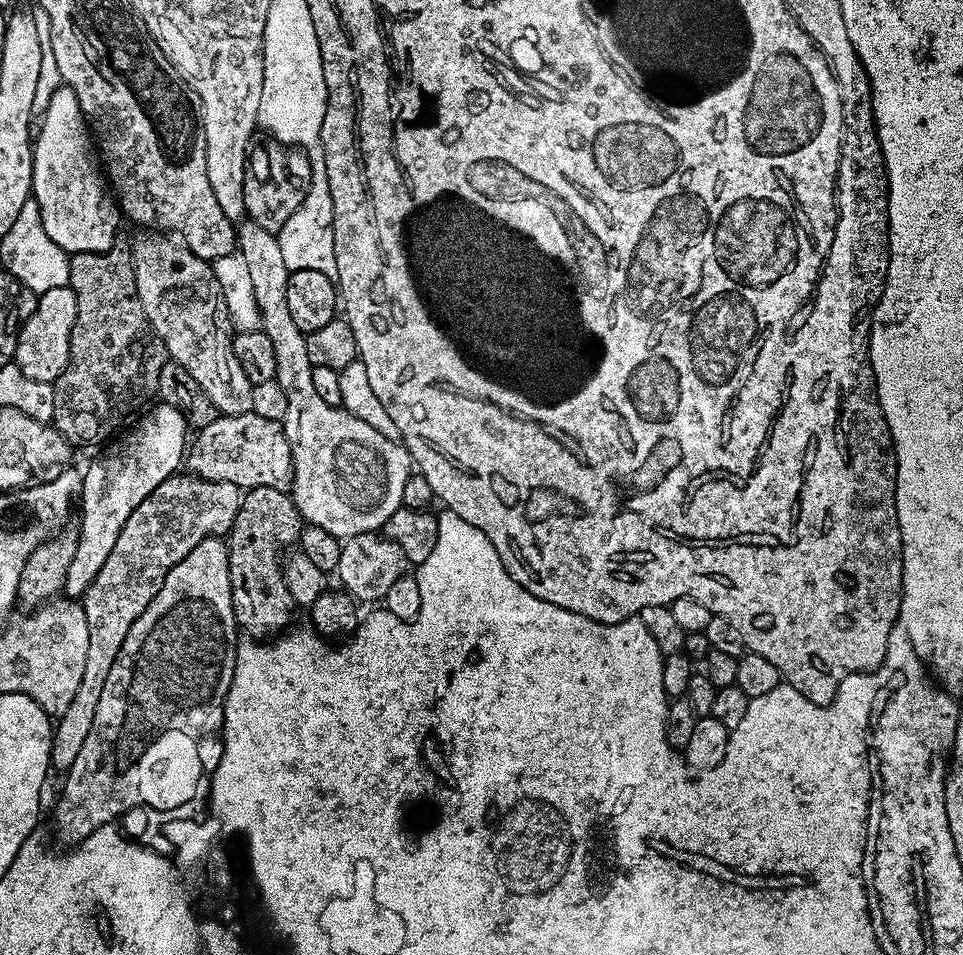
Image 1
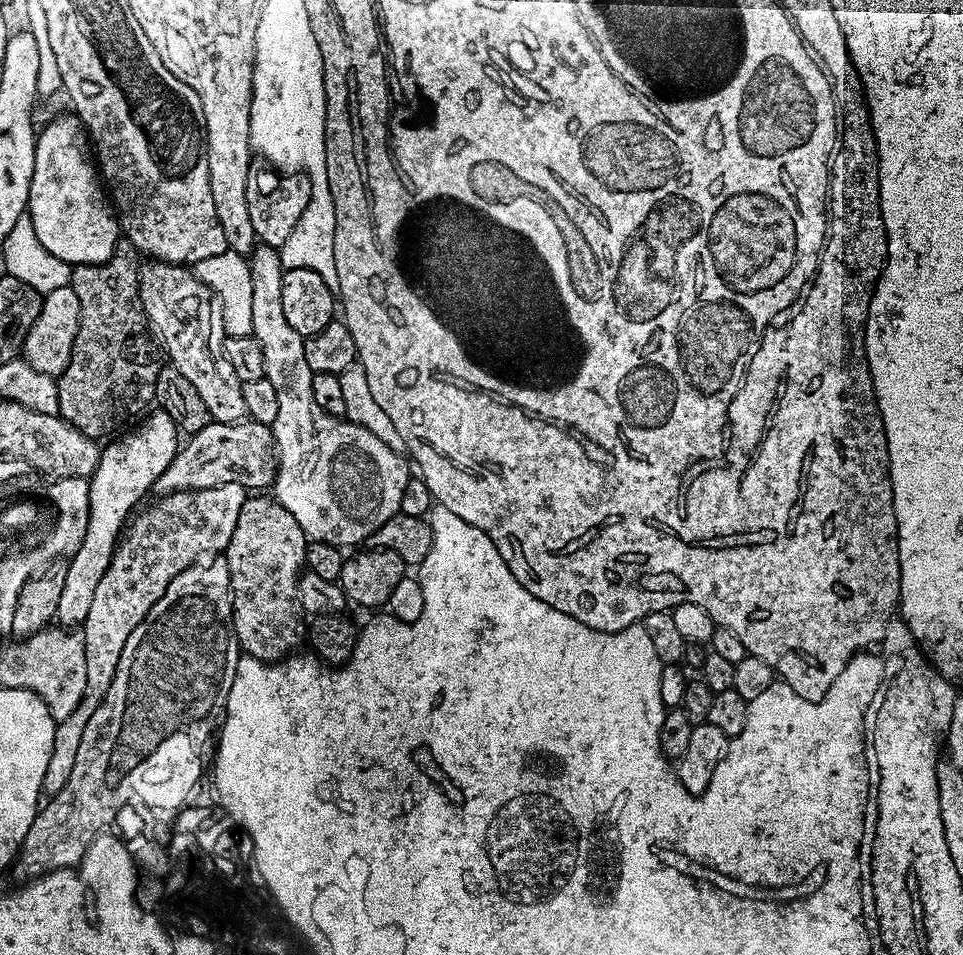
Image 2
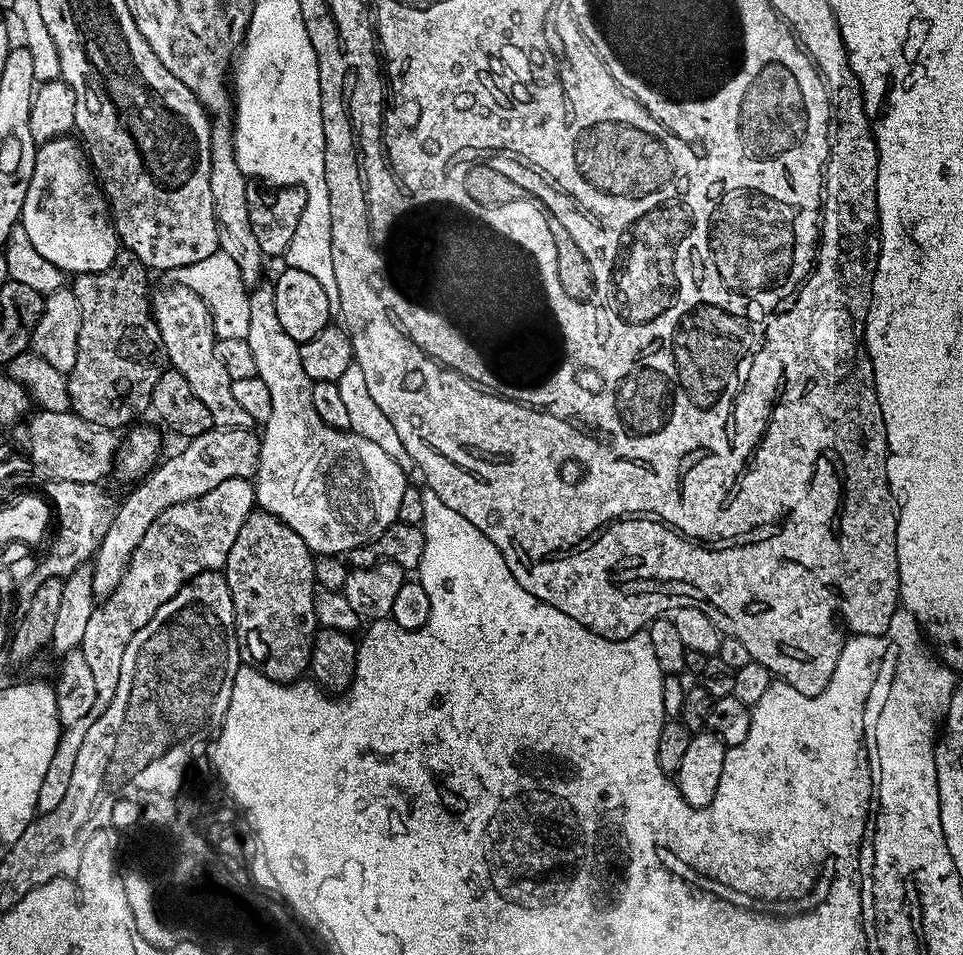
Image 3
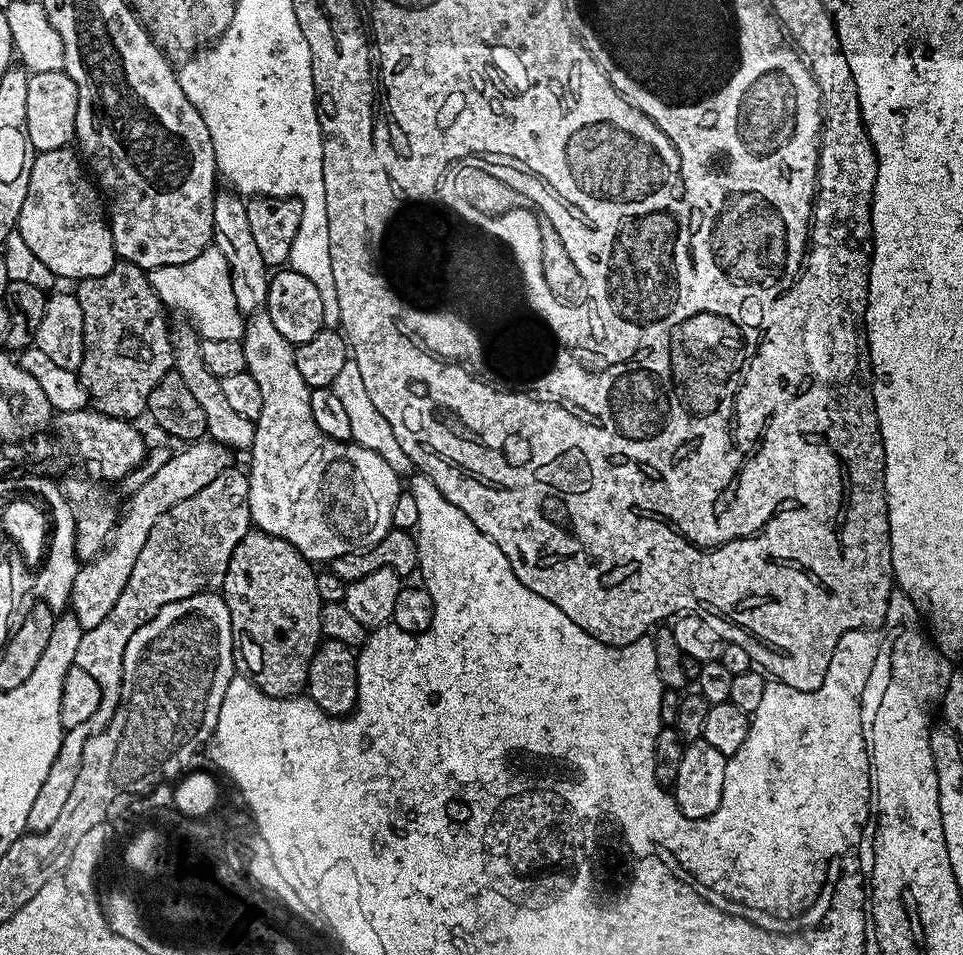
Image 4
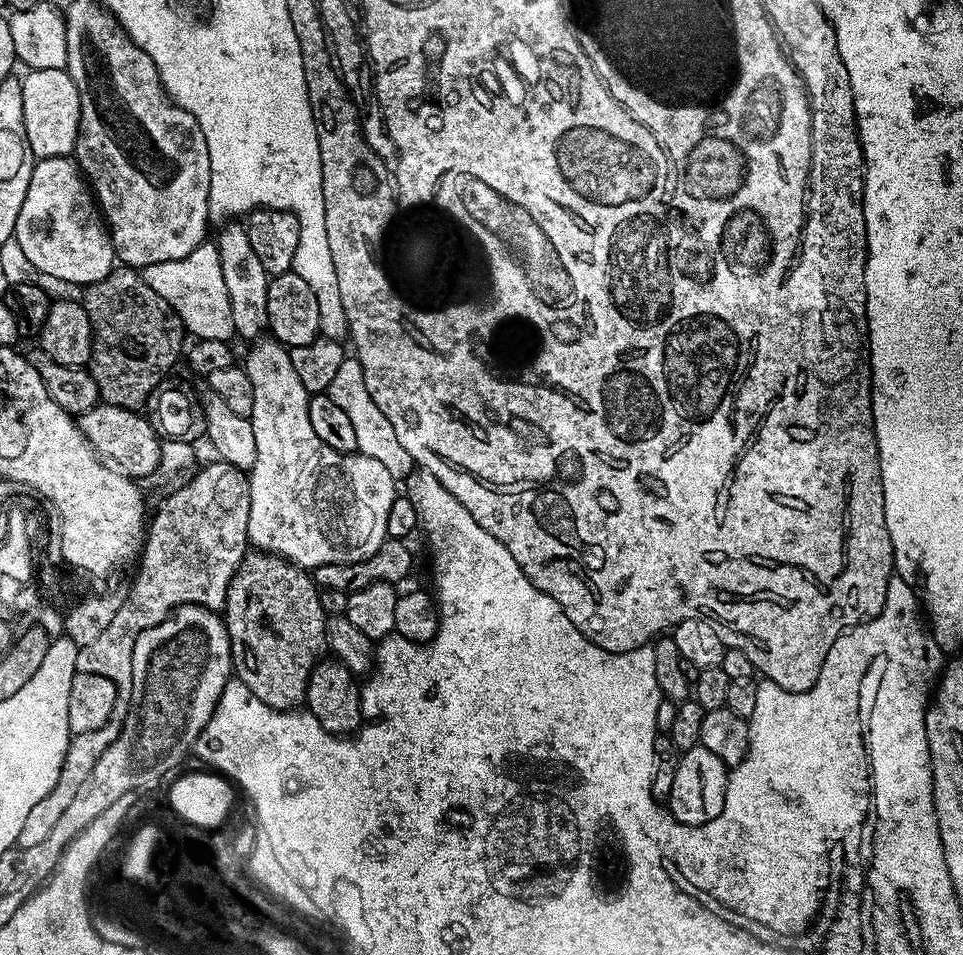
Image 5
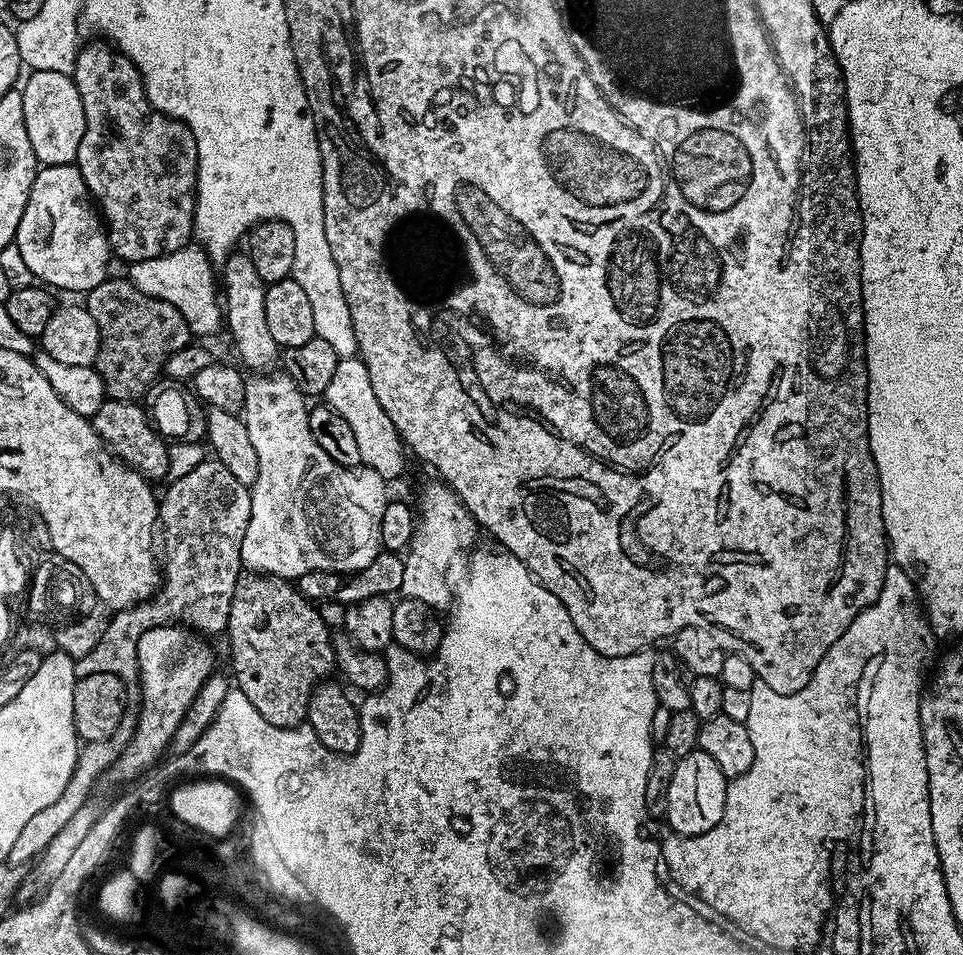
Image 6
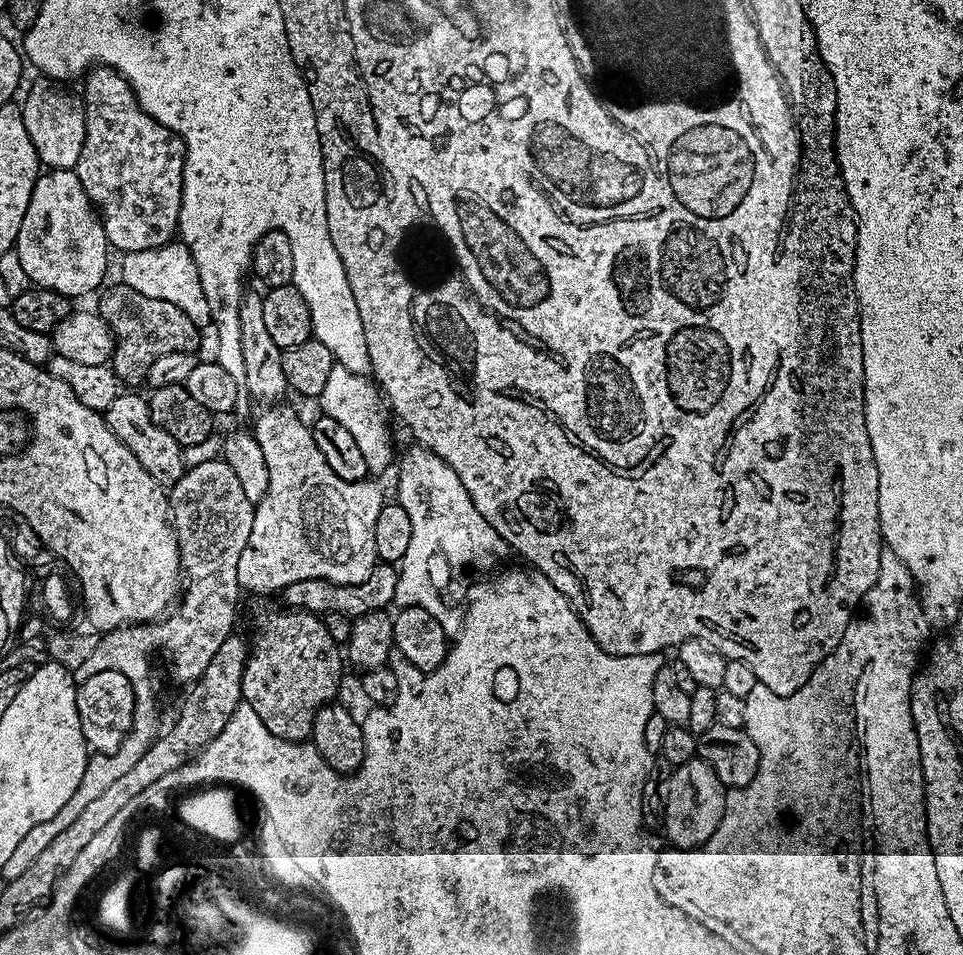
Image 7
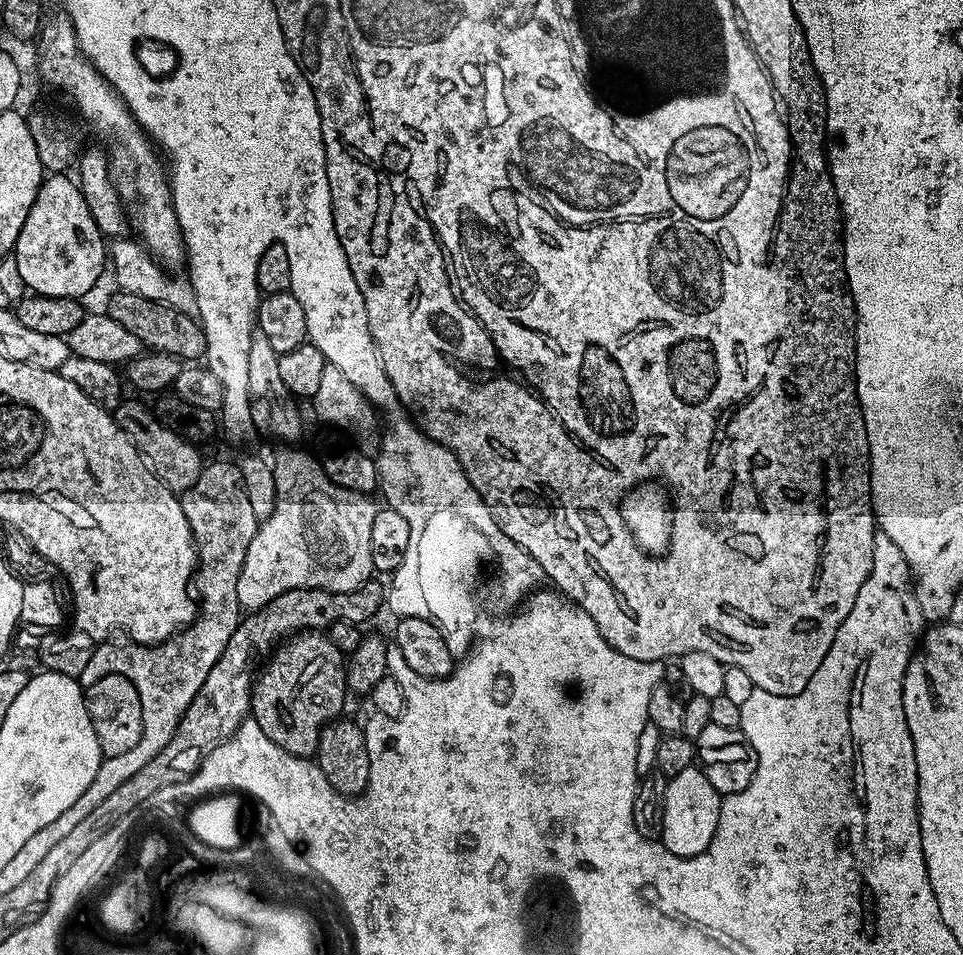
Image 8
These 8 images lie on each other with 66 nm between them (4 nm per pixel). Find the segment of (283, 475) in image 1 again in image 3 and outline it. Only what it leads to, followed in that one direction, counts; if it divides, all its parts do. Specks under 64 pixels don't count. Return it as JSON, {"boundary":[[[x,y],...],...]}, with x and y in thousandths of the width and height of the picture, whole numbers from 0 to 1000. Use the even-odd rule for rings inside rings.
{"boundary":[[[221,447],[214,454],[200,457],[188,473],[180,475],[175,482],[167,481],[140,508],[141,512],[115,537],[106,560],[103,562],[96,593],[96,622],[100,626],[111,626],[123,614],[147,559],[156,555],[160,542],[185,526],[193,526],[231,509],[239,501],[256,503],[265,499],[266,489],[270,487],[270,457],[255,448]]]}

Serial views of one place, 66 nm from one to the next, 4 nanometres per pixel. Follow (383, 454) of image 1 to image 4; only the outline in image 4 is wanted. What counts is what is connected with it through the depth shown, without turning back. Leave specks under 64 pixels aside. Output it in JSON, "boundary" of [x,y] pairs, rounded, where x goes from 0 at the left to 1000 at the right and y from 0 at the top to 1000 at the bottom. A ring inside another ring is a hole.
{"boundary":[[[271,325],[264,327],[256,332],[251,359],[253,370],[255,371],[255,387],[264,396],[264,400],[268,400],[268,404],[272,408],[272,434],[264,442],[266,453],[264,454],[264,463],[260,470],[262,490],[259,489],[256,491],[258,533],[262,539],[261,548],[269,556],[301,568],[301,572],[308,574],[322,588],[329,588],[328,586],[343,588],[347,584],[355,584],[355,580],[376,578],[379,574],[388,572],[401,558],[408,554],[407,539],[409,538],[409,526],[413,526],[417,514],[417,508],[415,508],[417,507],[416,499],[411,498],[409,492],[405,492],[405,488],[401,488],[401,484],[397,484],[397,480],[393,480],[393,475],[388,475],[388,471],[380,471],[377,467],[369,463],[348,461],[339,454],[334,454],[334,450],[330,450],[330,442],[326,442],[326,434],[322,429],[322,413],[324,412],[324,407],[318,404],[318,400],[314,400],[314,392],[309,392],[306,363],[297,354],[293,354],[292,348],[285,342],[285,336],[280,334],[278,326]]]}

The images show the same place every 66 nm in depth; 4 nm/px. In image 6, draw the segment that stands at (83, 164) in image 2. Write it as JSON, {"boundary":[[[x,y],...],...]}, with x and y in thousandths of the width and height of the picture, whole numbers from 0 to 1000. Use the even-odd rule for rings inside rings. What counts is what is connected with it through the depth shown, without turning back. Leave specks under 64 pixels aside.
{"boundary":[[[78,171],[71,173],[48,173],[38,179],[35,191],[31,195],[31,207],[27,212],[27,220],[23,220],[23,232],[19,232],[19,241],[17,242],[15,254],[17,263],[23,266],[23,274],[25,275],[25,279],[31,282],[34,290],[36,290],[43,298],[49,299],[51,303],[59,304],[58,302],[67,302],[71,306],[90,308],[94,302],[102,299],[107,293],[113,292],[114,285],[112,285],[112,268],[114,272],[114,257],[112,253],[112,244],[109,236],[106,234],[105,227],[102,225],[101,219],[98,217],[97,206],[91,200],[91,196],[85,186],[83,177],[79,175]]]}

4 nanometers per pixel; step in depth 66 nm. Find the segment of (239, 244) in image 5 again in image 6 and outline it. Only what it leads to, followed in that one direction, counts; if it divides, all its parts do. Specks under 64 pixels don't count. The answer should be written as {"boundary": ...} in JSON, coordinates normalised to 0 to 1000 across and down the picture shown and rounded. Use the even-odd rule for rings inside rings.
{"boundary":[[[245,262],[232,273],[231,285],[231,335],[235,340],[235,348],[241,351],[241,360],[249,372],[248,380],[254,386],[270,392],[281,386],[289,377],[289,361],[280,350],[276,337],[276,301],[272,291],[268,291],[268,283],[262,271],[252,263]],[[253,381],[254,382],[253,382]],[[282,381],[282,382],[281,382]],[[258,384],[258,385],[256,385]]]}

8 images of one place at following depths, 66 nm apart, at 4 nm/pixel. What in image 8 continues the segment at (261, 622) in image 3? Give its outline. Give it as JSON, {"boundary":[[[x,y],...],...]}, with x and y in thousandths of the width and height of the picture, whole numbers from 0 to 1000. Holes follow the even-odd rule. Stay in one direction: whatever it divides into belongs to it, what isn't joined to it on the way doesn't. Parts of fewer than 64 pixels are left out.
{"boundary":[[[312,660],[304,670],[296,669],[277,688],[278,696],[265,709],[262,717],[261,753],[268,756],[272,769],[280,773],[293,785],[306,792],[323,793],[330,781],[330,773],[340,758],[354,749],[357,741],[357,729],[362,728],[361,714],[357,710],[359,698],[358,684],[347,676],[340,664],[332,660]]]}

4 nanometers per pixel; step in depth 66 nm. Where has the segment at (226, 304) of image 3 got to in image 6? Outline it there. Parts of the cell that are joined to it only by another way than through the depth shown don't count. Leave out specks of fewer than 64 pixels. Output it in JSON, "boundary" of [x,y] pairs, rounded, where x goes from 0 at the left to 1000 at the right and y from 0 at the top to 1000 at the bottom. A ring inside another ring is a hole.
{"boundary":[[[202,253],[177,266],[168,266],[164,270],[148,272],[136,277],[135,292],[147,308],[164,311],[168,316],[177,316],[193,333],[196,349],[204,354],[220,352],[231,343],[231,314],[226,309],[226,289],[220,286],[221,273],[216,271],[212,261]]]}

